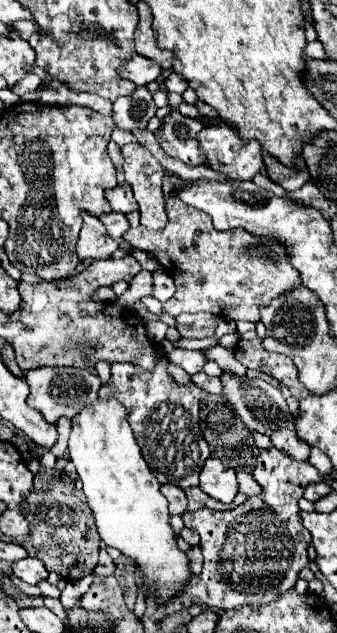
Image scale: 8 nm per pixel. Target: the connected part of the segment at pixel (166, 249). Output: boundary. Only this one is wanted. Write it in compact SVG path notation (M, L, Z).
M176 191L168 193L166 213L168 225L162 231L131 227L124 235L132 247L152 253L174 279L176 293L162 305L164 313L176 317L180 313L206 311L232 321L256 323L260 305L268 305L276 295L300 285L300 275L288 263L284 247L276 247L268 239L256 239L240 229L214 231L212 219L180 201Z

